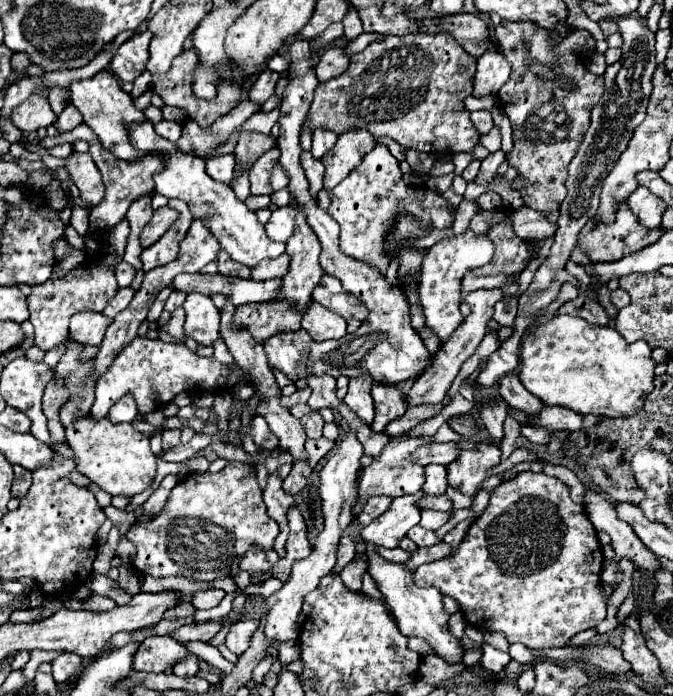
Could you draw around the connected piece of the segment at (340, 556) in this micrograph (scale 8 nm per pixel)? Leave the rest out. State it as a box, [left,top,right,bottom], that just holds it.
[333,536,357,572]

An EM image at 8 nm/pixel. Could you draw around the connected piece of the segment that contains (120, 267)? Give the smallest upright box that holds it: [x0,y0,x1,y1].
[115,260,135,286]

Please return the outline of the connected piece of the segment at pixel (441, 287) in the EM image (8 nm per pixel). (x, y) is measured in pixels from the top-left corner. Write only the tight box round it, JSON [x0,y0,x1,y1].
[419,228,495,344]

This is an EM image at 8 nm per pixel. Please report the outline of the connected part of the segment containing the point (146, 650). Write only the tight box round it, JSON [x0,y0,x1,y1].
[133,636,187,672]

